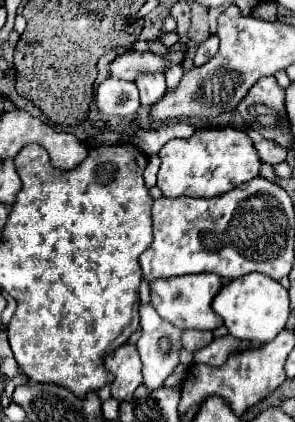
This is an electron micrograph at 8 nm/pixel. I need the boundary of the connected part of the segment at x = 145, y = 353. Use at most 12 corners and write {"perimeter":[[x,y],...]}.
{"perimeter":[[141,303],[145,387],[159,389],[179,365],[183,331]]}

